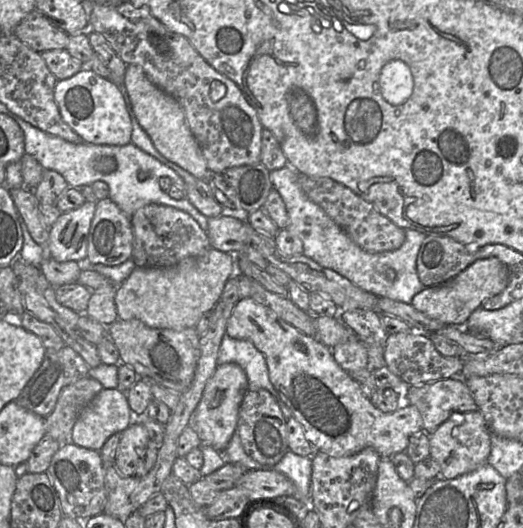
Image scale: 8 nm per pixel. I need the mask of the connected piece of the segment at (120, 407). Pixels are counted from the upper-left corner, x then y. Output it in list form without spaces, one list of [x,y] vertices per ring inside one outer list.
[[[103,388],[78,416],[72,429],[72,443],[100,451],[109,437],[130,425],[129,415],[126,393]]]

